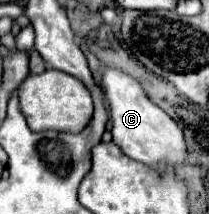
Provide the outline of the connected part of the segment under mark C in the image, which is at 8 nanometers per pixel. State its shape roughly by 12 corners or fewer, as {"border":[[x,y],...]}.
{"border":[[101,67],[113,143],[181,167],[181,129],[131,75]]}

